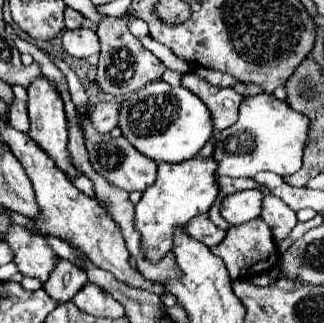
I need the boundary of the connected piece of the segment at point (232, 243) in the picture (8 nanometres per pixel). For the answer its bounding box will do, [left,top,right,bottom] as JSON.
[213,218,279,280]

